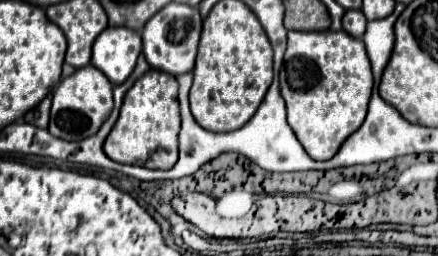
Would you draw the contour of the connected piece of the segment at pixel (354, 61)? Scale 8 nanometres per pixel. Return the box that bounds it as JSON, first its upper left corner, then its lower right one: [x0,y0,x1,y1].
[279,32,373,160]

